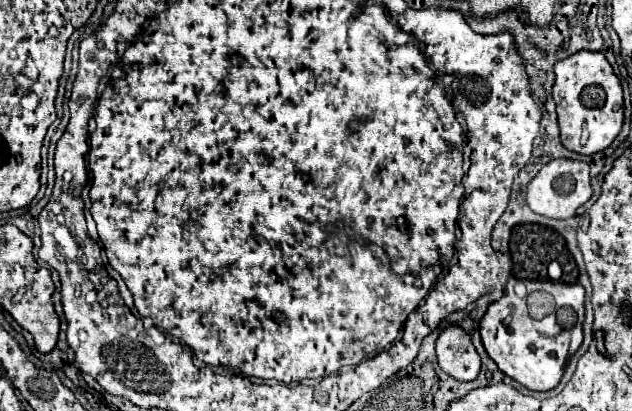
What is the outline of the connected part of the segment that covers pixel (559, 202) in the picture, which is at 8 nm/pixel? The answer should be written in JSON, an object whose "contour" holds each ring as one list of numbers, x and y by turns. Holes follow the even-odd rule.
{"contour":[[554,159,540,169,540,173,528,185,528,207,550,219,570,219,580,205,592,197,590,187,590,167,584,161,572,159],[548,209,566,209,566,211,548,211]]}

